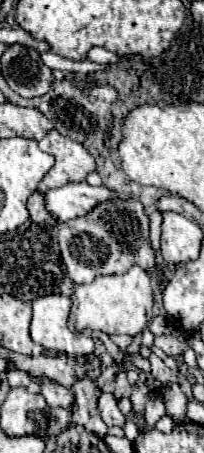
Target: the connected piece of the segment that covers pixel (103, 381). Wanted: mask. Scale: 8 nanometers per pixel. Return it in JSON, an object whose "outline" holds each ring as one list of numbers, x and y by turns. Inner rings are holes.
{"outline":[[114,362,108,369,104,369,98,377,98,387,104,391,104,393,114,393,114,387,116,387,115,377,118,373,120,365]]}

